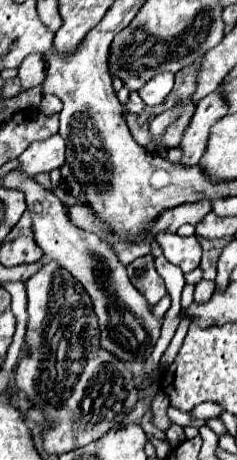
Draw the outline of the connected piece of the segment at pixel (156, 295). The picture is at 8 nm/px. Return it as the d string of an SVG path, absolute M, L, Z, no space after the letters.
M141 256L137 260L133 260L127 266L129 272L129 280L133 280L133 286L149 300L149 304L157 304L165 294L165 282L161 280L161 276L157 276L157 270L153 268L153 256Z

